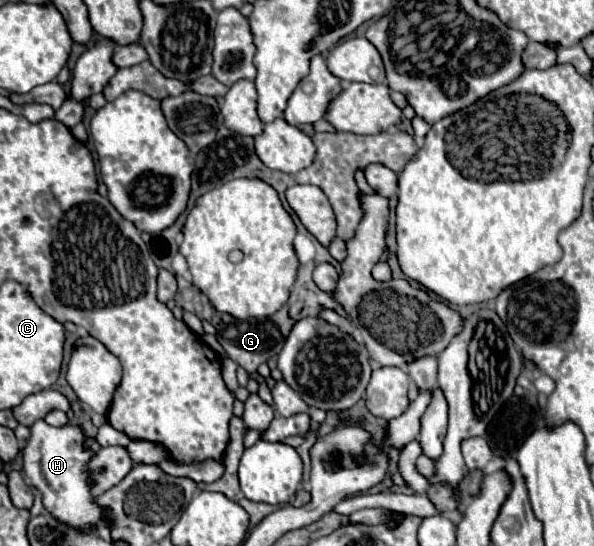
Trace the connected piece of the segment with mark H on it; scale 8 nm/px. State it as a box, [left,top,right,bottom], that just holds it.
[23,419,107,529]

